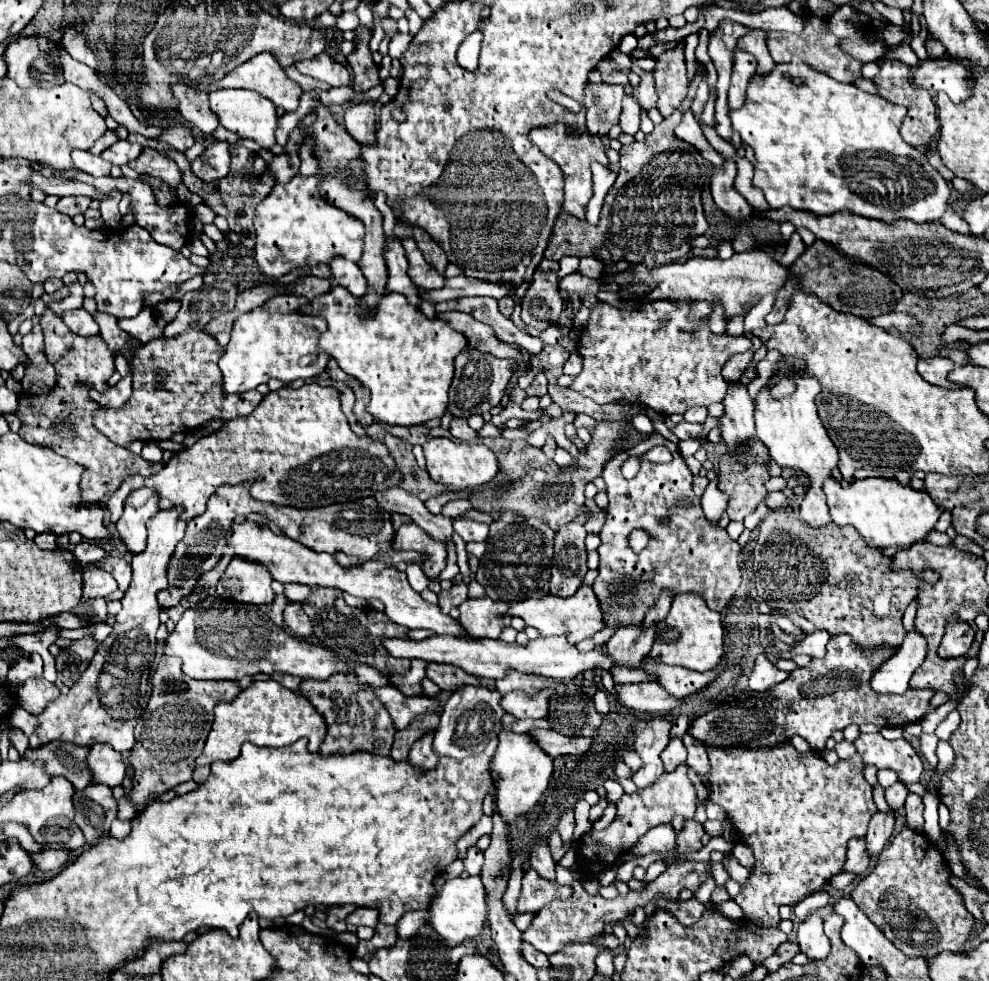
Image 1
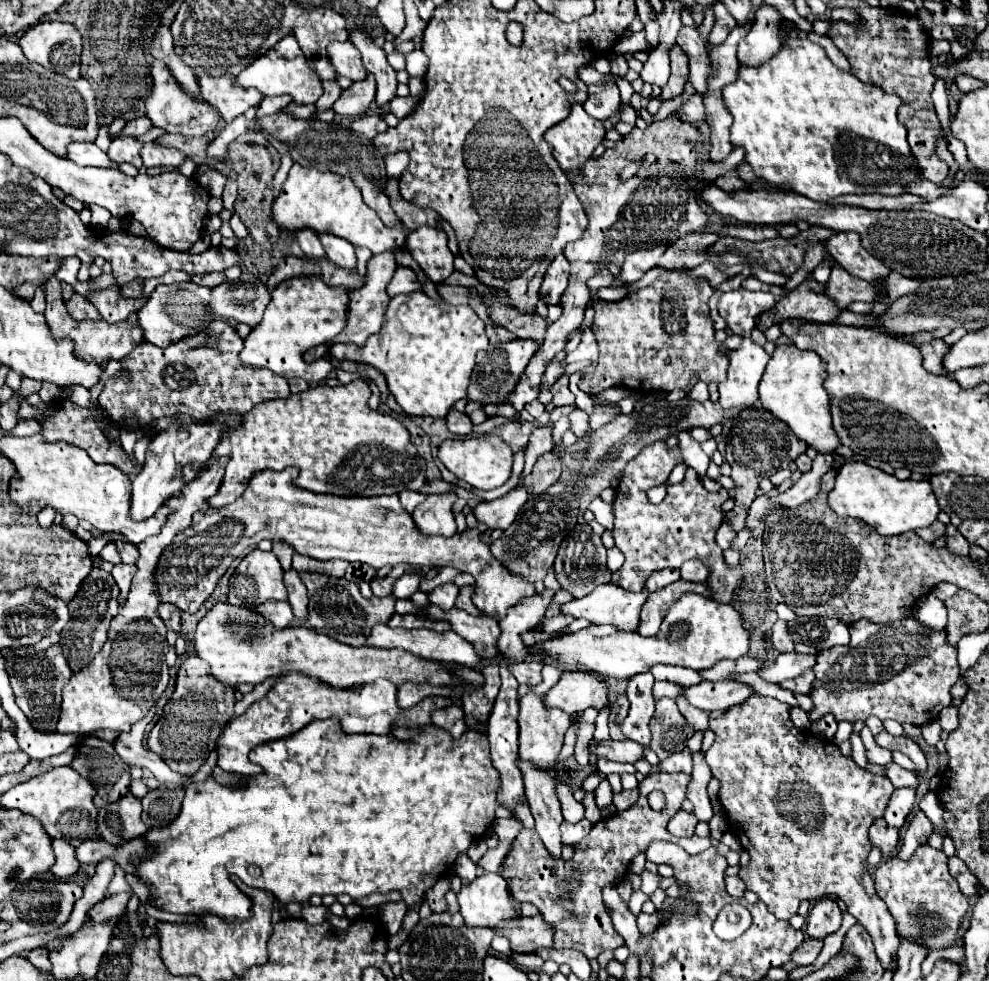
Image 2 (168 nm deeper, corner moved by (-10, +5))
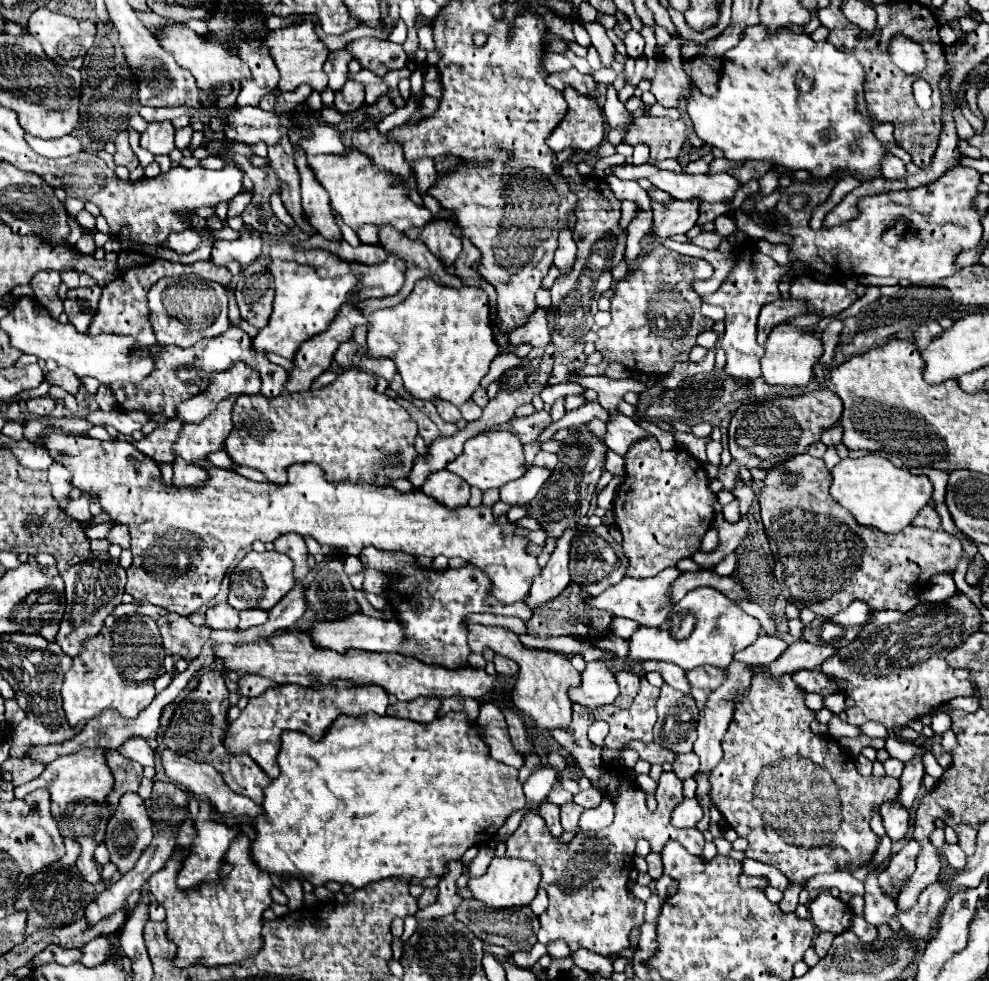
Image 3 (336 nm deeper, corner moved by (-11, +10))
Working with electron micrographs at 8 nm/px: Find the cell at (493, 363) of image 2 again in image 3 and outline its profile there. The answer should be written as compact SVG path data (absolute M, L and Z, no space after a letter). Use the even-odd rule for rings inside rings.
M538 308L538 312L532 314L532 318L524 326L510 332L512 350L522 346L522 344L530 344L532 348L546 348L548 342L550 342L548 314L542 308Z

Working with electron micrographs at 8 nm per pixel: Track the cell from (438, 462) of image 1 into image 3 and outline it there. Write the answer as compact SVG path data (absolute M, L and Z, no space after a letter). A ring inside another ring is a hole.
M486 430L486 432L472 436L464 444L464 452L460 456L456 456L452 462L448 462L446 468L452 474L464 478L470 486L478 486L482 492L488 488L500 488L500 486L520 478L526 472L520 440L514 434L502 432L502 430Z

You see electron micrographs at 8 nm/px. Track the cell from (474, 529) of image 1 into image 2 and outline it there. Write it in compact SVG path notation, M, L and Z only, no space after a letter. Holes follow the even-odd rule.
M517 487L517 489L509 491L507 495L495 499L495 501L479 503L473 509L473 513L489 529L507 529L515 521L519 509L527 503L529 497L531 497L529 487Z

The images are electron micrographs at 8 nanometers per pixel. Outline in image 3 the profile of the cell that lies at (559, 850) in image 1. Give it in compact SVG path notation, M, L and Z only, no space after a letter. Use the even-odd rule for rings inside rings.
M570 802L570 804L564 804L562 806L562 812L560 812L560 820L562 820L562 828L564 830L576 830L578 828L578 820L582 816L584 808Z

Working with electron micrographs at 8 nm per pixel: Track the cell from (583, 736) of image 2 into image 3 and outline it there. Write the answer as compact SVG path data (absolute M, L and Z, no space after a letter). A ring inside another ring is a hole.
M640 678L640 692L632 702L632 708L618 710L618 708L584 708L574 706L572 722L564 730L554 730L554 740L574 758L574 762L582 768L584 776L592 780L596 788L600 788L606 796L610 796L616 804L616 818L614 822L598 832L578 832L568 844L562 844L560 840L552 838L548 834L548 828L544 826L544 820L530 812L522 818L518 830L506 840L506 856L508 858L522 858L530 860L540 868L542 880L540 888L548 892L548 910L540 916L540 932L538 942L548 944L552 940L564 940L568 948L574 952L578 948L586 948L590 952L608 956L612 952L622 952L630 948L628 934L634 926L640 926L644 920L644 902L638 898L628 898L628 880L630 880L630 868L634 858L634 846L638 838L644 838L650 842L656 852L664 848L668 840L678 840L688 852L700 856L702 848L706 844L704 834L696 830L678 830L670 824L670 812L676 808L684 796L682 796L682 780L674 772L662 772L658 780L658 810L650 812L646 808L646 796L644 792L634 786L634 780L624 774L622 770L616 770L620 766L608 766L600 758L600 748L594 746L588 740L588 728L594 720L606 720L610 724L610 734L604 740L608 748L624 748L628 740L640 740L646 743L653 741L653 728L656 722L656 698L660 694L660 688L654 688L648 684L648 680Z

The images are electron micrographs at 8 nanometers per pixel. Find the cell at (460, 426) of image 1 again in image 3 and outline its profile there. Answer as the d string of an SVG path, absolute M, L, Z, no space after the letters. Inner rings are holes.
M436 402L436 408L438 408L438 414L446 420L446 422L452 422L456 424L458 420L462 420L462 414L456 406L452 406L450 402Z

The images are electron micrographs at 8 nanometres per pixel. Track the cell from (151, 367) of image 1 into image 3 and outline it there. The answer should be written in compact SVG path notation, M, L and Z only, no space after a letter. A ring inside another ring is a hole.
M228 328L224 334L220 336L212 336L212 338L202 338L200 342L196 342L190 348L180 348L180 346L166 346L166 344L154 344L144 348L144 356L152 356L154 358L154 370L152 374L148 374L142 382L132 384L132 382L124 382L124 384L110 384L110 390L116 398L116 406L120 410L132 412L144 412L144 414L162 414L166 418L172 418L172 414L176 412L176 406L200 392L204 392L210 384L210 376L214 372L222 372L232 368L238 362L244 362L248 368L256 370L260 374L262 380L262 394L266 398L276 398L286 390L286 382L288 382L288 372L276 364L272 364L268 358L264 358L264 354L252 354L252 350L248 350L250 344L250 336L240 330L240 328Z

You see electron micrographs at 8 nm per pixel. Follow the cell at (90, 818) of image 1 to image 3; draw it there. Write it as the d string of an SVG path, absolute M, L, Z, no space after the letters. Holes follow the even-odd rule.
M124 794L106 826L106 846L118 872L132 870L140 854L150 846L152 836L152 820L144 810L144 800L138 794Z

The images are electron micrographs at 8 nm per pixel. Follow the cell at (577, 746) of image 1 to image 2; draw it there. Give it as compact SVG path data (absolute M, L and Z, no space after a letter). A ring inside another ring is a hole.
M603 741L597 747L589 747L589 751L593 751L597 757L607 757L611 761L619 761L619 763L637 763L641 761L643 755L643 745L635 743L635 741Z

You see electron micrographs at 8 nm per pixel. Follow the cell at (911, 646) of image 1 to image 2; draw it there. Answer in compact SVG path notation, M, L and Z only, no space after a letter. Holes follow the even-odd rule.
M929 593L923 599L919 599L915 617L923 625L939 631L939 629L945 629L945 625L947 625L947 607L941 599L937 599L933 593Z

